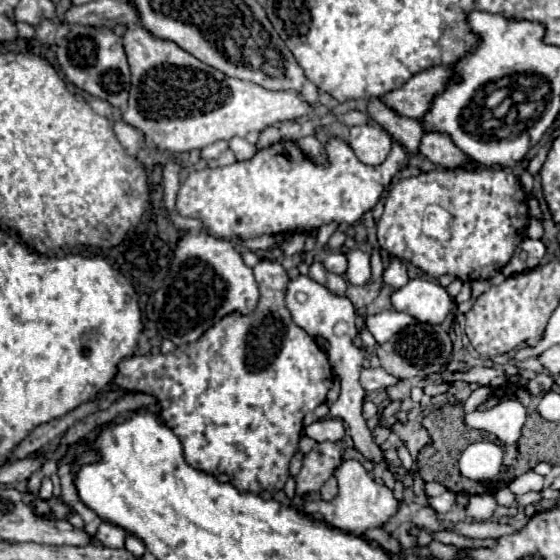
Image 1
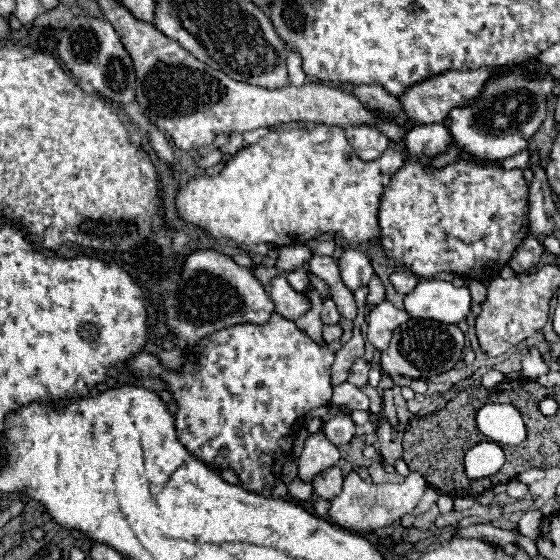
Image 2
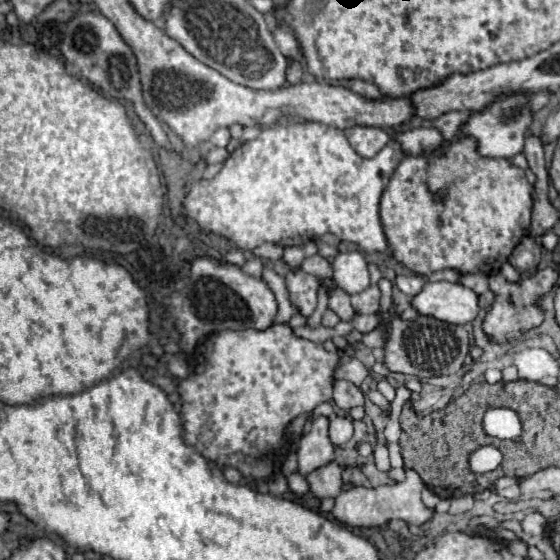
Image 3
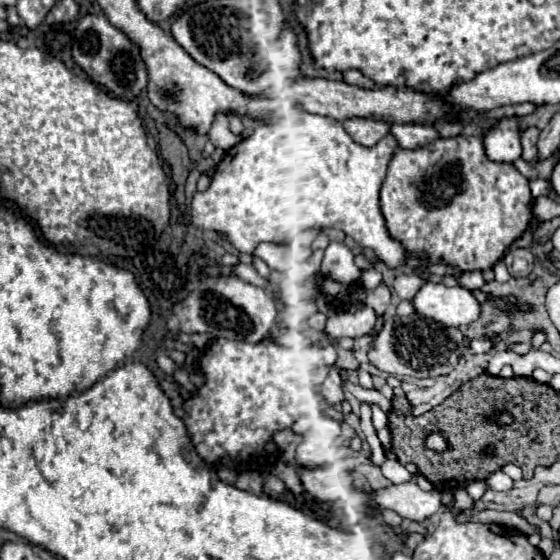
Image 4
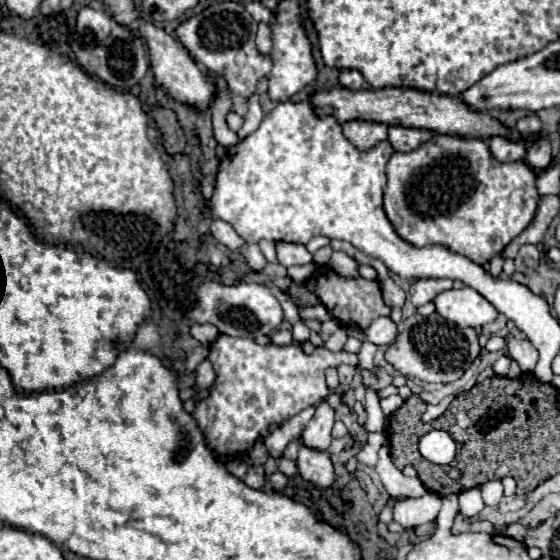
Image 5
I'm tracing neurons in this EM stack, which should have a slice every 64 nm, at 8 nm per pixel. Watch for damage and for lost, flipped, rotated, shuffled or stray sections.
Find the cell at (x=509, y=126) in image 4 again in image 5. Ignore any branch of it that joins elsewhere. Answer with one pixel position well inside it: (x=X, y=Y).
(x=502, y=149)

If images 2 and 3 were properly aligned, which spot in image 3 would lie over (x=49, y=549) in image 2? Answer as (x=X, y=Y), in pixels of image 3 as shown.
(x=49, y=549)

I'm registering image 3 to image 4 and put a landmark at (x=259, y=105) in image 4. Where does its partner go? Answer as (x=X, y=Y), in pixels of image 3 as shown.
(x=260, y=104)

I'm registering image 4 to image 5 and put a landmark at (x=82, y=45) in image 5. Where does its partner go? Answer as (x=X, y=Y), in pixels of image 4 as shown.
(x=87, y=50)

